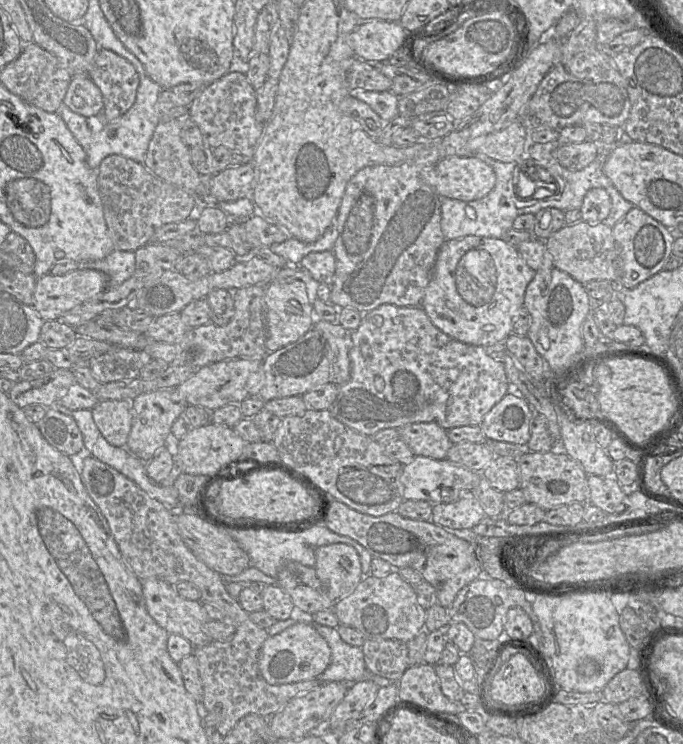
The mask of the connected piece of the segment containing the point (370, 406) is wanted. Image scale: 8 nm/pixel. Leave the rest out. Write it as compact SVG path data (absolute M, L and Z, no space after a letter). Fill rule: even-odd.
M382 304L363 313L360 325L351 333L351 342L350 379L339 386L337 397L328 410L338 421L367 436L382 429L399 429L418 422L435 422L445 430L480 425L484 415L510 392L502 360L491 358L483 346L466 344L443 333L433 325L421 306ZM363 342L370 346L370 358L361 354Z

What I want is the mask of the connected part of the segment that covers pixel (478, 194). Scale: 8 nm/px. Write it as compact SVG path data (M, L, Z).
M475 155L450 156L421 172L422 180L440 197L478 200L492 191L496 174Z

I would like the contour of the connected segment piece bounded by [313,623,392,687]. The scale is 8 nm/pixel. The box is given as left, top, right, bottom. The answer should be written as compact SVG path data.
M318 623L313 624L329 644L332 653L329 666L316 679L323 682L338 681L346 684L372 680L379 687L385 687L392 683L387 678L369 672L365 665L362 648L346 643L340 637L337 628Z

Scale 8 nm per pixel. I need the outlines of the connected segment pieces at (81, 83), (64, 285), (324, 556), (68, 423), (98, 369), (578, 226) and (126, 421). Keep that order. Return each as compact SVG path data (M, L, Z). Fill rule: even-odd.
M88 75L72 76L62 103L85 117L101 113L104 106L100 89Z
M74 270L63 275L50 273L37 278L32 307L45 321L56 320L77 305L108 289L108 276L98 270Z
M350 545L320 546L315 551L315 558L316 574L333 601L351 594L363 579L360 556Z
M47 408L38 428L52 447L68 457L85 453L82 433L72 417Z
M115 346L110 351L89 360L89 368L101 384L133 379L152 360L144 350Z
M580 220L574 224L565 224L545 240L545 246L552 256L553 266L581 284L593 280L621 279L621 263L613 228L603 222L590 224Z
M132 400L100 401L93 409L94 422L113 446L126 448L133 423Z

